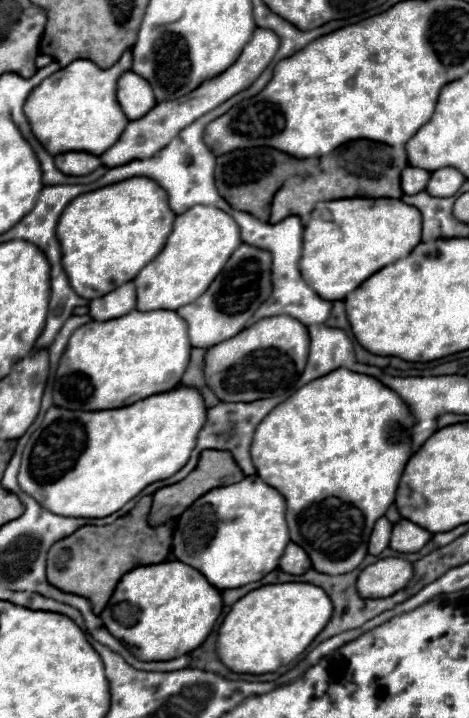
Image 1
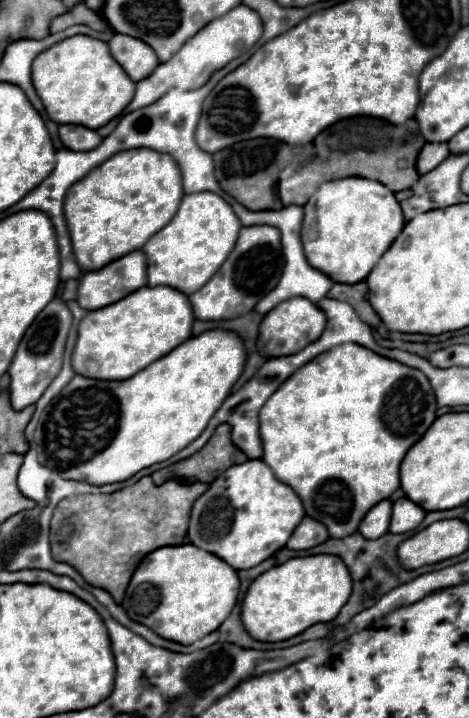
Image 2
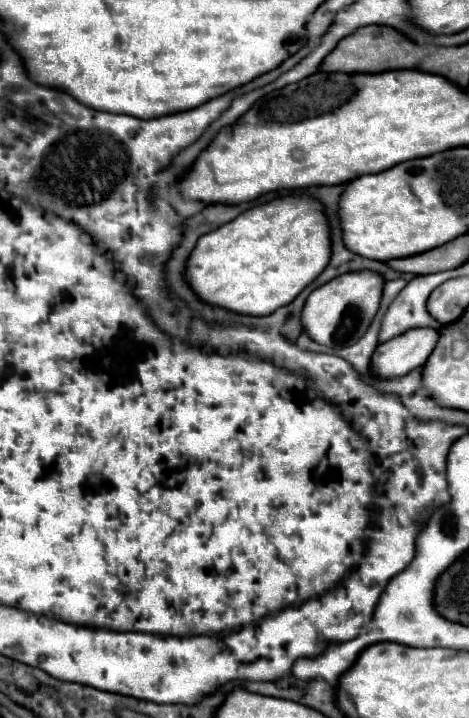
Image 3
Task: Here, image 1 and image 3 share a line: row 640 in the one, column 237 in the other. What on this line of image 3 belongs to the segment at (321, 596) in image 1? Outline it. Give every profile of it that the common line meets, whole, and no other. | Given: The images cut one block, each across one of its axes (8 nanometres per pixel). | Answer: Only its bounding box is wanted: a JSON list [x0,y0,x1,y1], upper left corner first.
[188,194,330,316]

